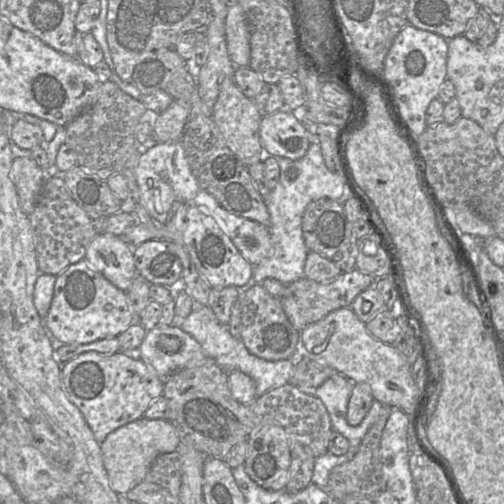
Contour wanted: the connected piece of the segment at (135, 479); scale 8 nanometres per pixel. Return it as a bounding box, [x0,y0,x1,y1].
[100,418,179,494]

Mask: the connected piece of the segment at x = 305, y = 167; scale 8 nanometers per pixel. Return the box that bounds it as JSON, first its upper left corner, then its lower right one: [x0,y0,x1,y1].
[253,144,351,285]

